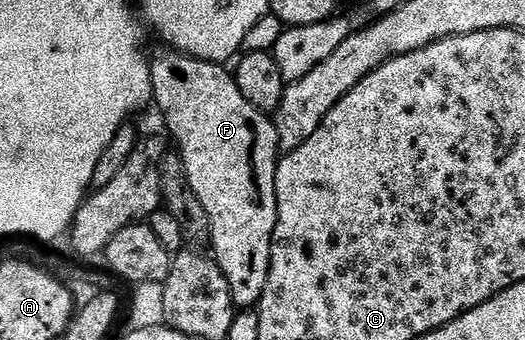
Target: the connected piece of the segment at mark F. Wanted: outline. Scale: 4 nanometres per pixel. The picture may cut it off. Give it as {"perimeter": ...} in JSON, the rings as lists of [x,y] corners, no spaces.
{"perimeter":[[[174,48],[162,49],[156,52],[155,58],[153,54],[150,59],[154,105],[159,105],[159,110],[167,121],[166,133],[179,141],[177,153],[183,160],[189,188],[197,192],[201,208],[205,208],[209,215],[210,253],[221,272],[225,272],[225,280],[229,280],[229,292],[233,292],[236,307],[258,307],[265,292],[265,284],[269,280],[271,241],[277,224],[275,177],[281,157],[277,128],[268,115],[253,108],[253,104],[249,104],[249,100],[241,96],[241,88],[237,88],[230,69],[224,68],[218,62],[190,58],[188,54],[180,54]]]}

